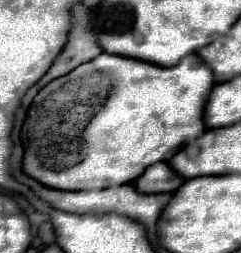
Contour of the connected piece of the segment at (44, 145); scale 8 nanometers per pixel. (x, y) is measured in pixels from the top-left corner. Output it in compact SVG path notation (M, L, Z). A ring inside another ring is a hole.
M100 53L68 75L54 79L34 97L20 135L24 145L24 173L46 187L64 191L106 189L108 185L132 183L150 165L168 161L186 141L206 131L202 105L206 105L212 87L214 75L198 55L188 55L174 67L160 67L132 57Z

